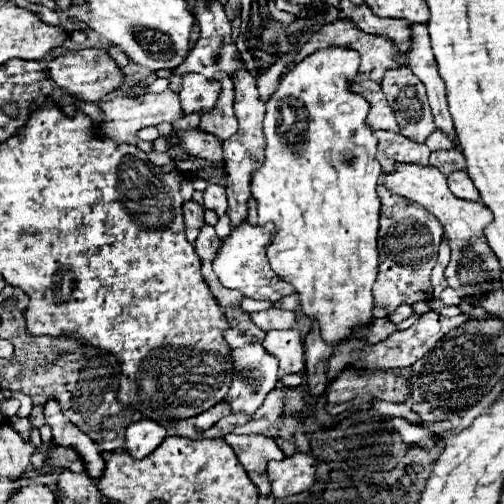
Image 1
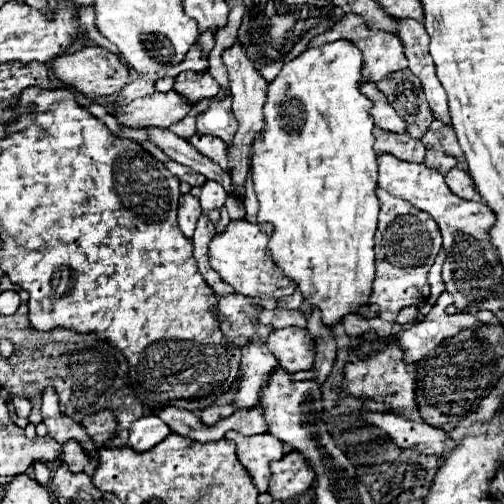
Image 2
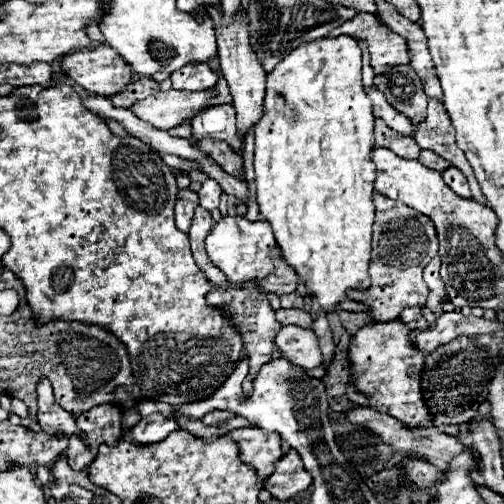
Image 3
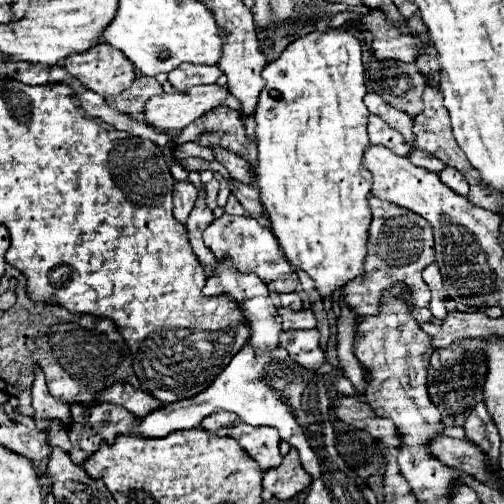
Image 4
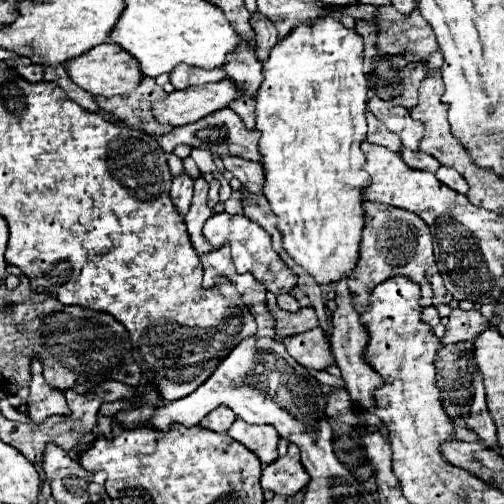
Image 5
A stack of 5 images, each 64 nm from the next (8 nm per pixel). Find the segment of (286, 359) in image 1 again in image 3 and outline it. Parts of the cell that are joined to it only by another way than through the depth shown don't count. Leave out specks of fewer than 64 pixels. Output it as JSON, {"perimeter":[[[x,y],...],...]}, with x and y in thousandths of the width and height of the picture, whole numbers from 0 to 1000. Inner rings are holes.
{"perimeter":[[[560,647],[544,679],[556,706],[571,710],[575,722],[595,726],[599,734],[615,734],[639,722],[631,671],[619,655],[587,651],[587,647]]]}

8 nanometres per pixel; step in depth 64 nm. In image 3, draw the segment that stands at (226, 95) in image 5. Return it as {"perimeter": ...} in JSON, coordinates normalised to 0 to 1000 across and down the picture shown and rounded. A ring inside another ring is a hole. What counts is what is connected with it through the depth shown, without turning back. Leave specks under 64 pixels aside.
{"perimeter":[[[333,179],[333,183],[310,183],[278,202],[270,202],[258,218],[286,242],[306,246],[317,258],[337,258],[353,250],[357,242],[385,234],[393,222],[401,222],[405,202],[425,190],[425,179],[405,183],[357,183],[357,179]]]}

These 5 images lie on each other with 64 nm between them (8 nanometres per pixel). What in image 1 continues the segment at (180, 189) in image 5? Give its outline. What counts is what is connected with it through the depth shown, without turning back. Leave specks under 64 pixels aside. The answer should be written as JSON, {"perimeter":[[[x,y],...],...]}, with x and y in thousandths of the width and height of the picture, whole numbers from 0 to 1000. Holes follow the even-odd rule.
{"perimeter":[[[385,397],[365,405],[365,444],[369,444],[369,472],[377,484],[385,484],[397,452],[405,448],[405,413]]]}

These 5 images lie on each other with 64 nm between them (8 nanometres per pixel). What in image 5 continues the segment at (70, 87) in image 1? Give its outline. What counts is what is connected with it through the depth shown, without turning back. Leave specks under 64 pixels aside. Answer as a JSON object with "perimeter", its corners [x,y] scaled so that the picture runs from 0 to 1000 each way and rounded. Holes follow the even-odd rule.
{"perimeter":[[[198,87],[198,91],[183,95],[179,103],[171,103],[167,111],[143,115],[131,127],[131,139],[155,171],[163,171],[167,179],[175,179],[183,187],[202,187],[202,190],[234,190],[234,187],[262,183],[282,159],[278,127],[230,87]]]}

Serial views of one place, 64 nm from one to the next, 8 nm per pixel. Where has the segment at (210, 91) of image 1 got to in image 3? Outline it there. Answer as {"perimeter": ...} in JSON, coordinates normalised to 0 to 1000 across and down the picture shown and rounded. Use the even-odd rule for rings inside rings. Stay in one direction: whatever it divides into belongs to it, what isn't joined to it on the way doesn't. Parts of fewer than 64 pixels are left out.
{"perimeter":[[[405,123],[405,127],[393,127],[393,131],[369,127],[365,135],[341,143],[337,159],[341,159],[341,175],[349,175],[349,179],[397,183],[397,179],[425,175],[429,163],[433,163],[433,151],[429,151],[429,143],[421,143],[417,131]]]}

